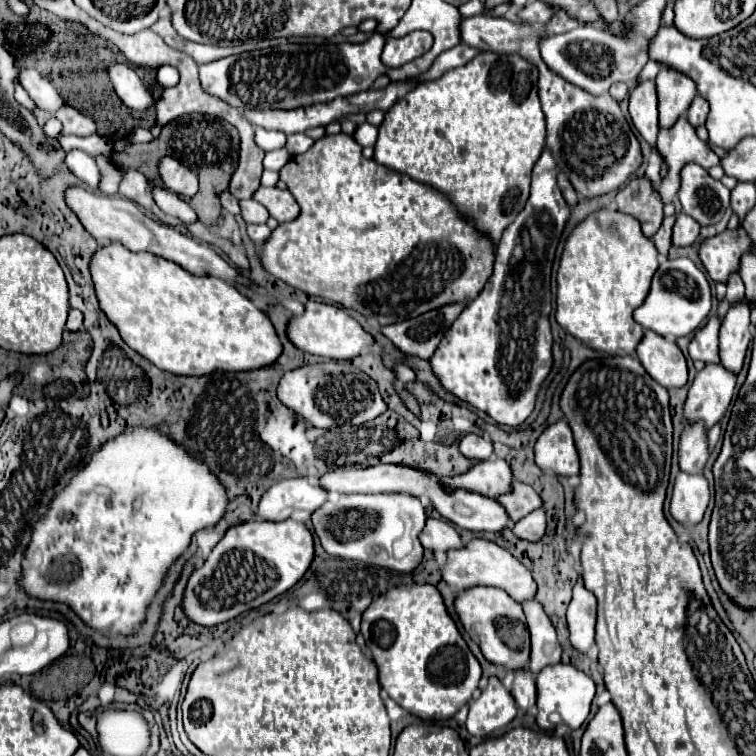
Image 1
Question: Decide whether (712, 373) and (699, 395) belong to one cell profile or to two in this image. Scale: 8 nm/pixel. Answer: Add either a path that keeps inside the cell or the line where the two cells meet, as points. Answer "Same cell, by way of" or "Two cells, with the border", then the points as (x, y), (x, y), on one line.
Same cell, by way of (699, 390)

